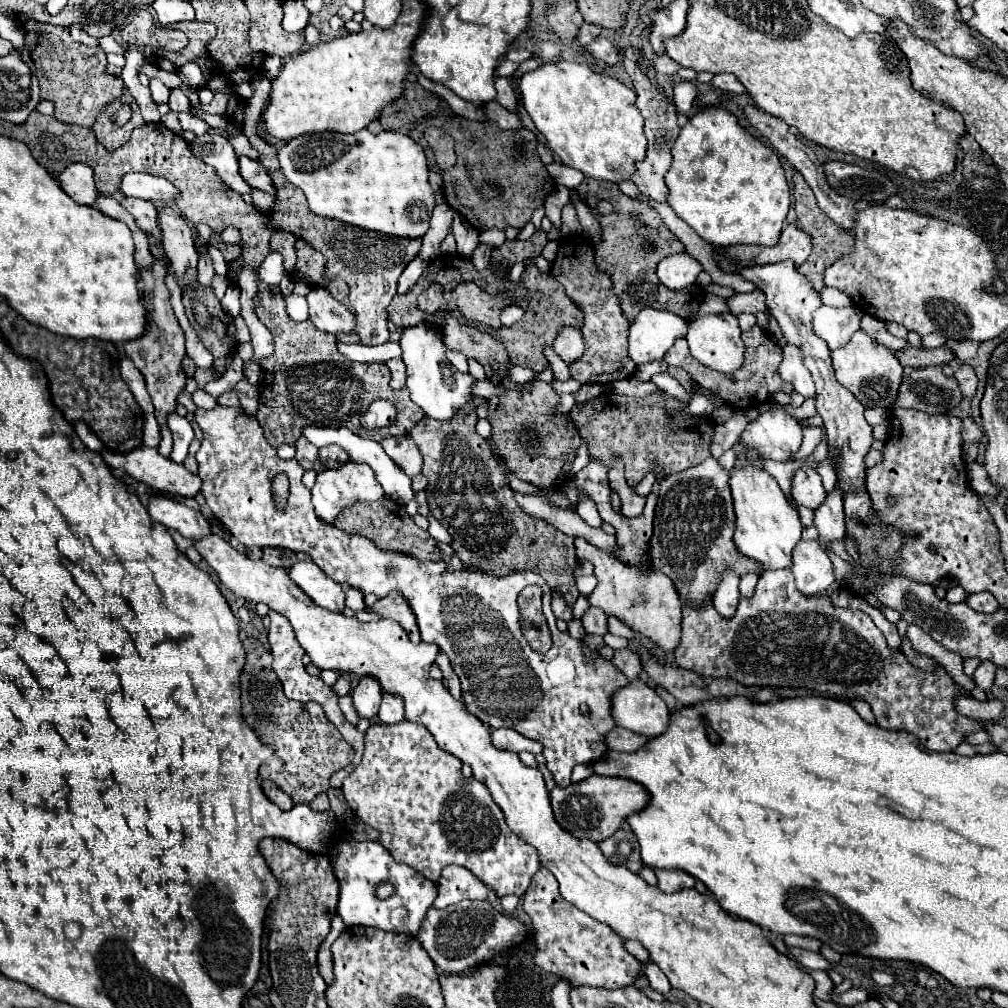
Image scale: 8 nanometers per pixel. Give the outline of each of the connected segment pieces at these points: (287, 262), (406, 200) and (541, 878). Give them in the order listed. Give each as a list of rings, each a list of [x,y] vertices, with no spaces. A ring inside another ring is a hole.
[[[275,231],[273,237],[271,237],[271,251],[275,253],[281,253],[283,255],[283,267],[287,273],[295,273],[295,241],[297,237],[293,237],[291,233],[287,231]]]
[[[361,129],[353,135],[341,133],[309,133],[295,137],[279,147],[279,163],[285,177],[297,185],[305,197],[307,205],[315,215],[339,219],[363,229],[379,231],[395,237],[423,237],[429,229],[429,219],[435,203],[435,189],[429,185],[429,163],[421,145],[417,145],[409,135],[399,131],[371,133]]]
[[[543,867],[533,875],[529,889],[523,895],[523,909],[533,921],[535,955],[533,961],[543,971],[567,979],[571,987],[591,985],[603,989],[627,987],[641,973],[641,963],[625,951],[623,939],[611,931],[609,925],[599,923],[575,905],[567,903],[559,889],[557,879]]]

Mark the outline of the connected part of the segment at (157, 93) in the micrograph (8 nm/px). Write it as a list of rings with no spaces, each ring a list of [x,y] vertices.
[[[159,79],[149,81],[149,91],[151,91],[151,99],[153,99],[155,105],[161,105],[161,103],[169,101],[169,89]]]

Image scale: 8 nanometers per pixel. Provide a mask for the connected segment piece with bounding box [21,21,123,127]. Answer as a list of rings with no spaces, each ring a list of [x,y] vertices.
[[[27,21],[25,23],[25,49],[23,61],[29,65],[31,73],[39,79],[41,99],[55,105],[55,117],[65,123],[75,123],[81,127],[93,127],[97,113],[113,99],[123,95],[121,77],[113,77],[105,71],[107,59],[101,47],[85,47],[71,39],[65,27],[55,27],[47,23]]]

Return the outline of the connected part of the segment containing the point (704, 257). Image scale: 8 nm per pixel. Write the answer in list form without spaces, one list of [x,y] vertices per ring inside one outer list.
[[[649,201],[649,205],[659,211],[661,219],[665,221],[665,225],[671,227],[671,231],[675,231],[675,235],[683,241],[687,253],[691,253],[697,261],[701,261],[703,269],[711,275],[713,283],[717,283],[717,285],[727,285],[727,287],[733,287],[733,289],[743,291],[743,293],[755,289],[755,285],[753,285],[751,281],[739,279],[739,275],[727,275],[727,273],[723,273],[723,271],[717,267],[717,263],[715,263],[713,255],[711,255],[711,251],[713,251],[715,247],[709,245],[705,239],[699,239],[699,237],[695,235],[695,231],[691,231],[691,227],[687,227],[687,223],[683,223],[683,219],[679,219],[671,207],[661,207],[661,205],[655,203],[655,201]]]

